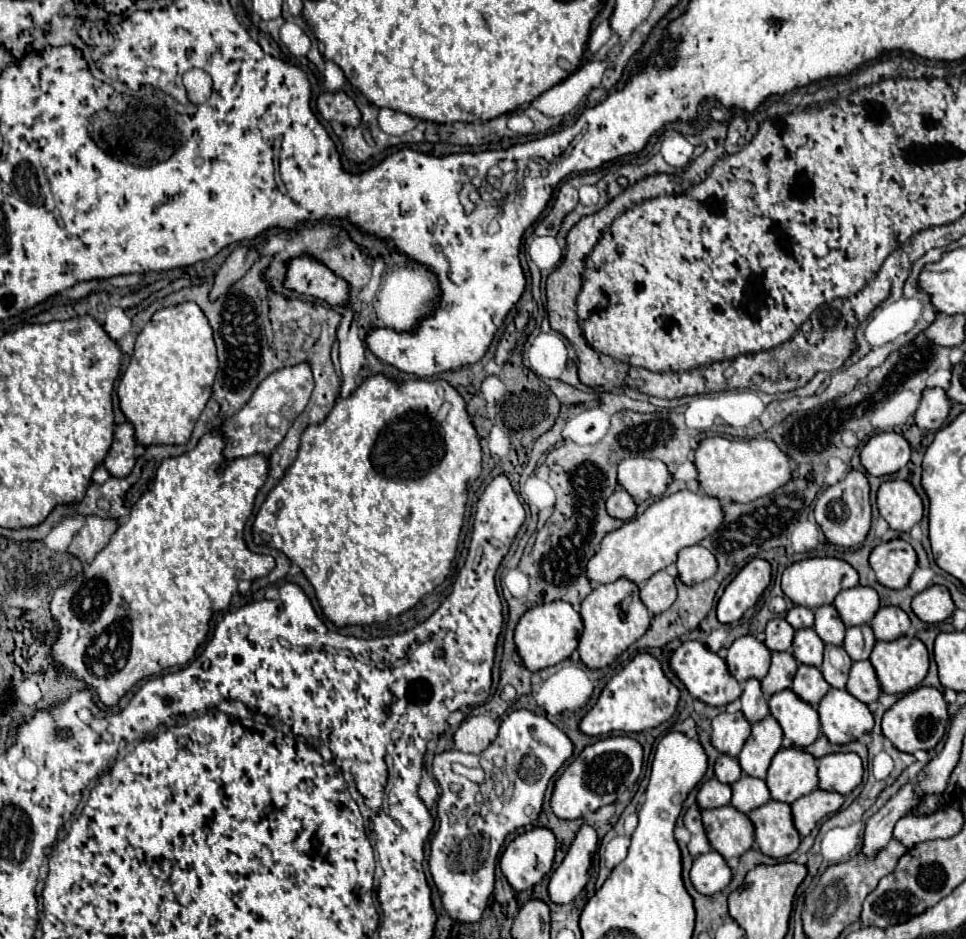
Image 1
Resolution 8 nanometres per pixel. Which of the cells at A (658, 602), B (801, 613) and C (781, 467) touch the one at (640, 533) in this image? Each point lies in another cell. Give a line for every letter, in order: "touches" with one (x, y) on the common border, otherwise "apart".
A: touches (651, 576)
B: apart
C: touches (708, 495)

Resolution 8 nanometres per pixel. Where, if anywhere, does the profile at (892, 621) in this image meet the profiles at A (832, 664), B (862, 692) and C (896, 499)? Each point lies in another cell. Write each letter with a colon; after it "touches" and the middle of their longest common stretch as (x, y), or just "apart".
A: apart
B: apart
C: apart

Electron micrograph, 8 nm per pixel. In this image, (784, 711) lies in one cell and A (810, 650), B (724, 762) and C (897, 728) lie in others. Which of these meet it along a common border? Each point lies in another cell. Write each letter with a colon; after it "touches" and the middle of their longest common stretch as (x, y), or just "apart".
A: apart
B: apart
C: apart

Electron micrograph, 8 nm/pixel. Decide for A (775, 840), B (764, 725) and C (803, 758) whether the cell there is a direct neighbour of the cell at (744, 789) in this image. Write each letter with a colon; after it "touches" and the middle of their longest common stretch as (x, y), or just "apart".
A: touches (759, 806)
B: touches (753, 776)
C: touches (768, 788)

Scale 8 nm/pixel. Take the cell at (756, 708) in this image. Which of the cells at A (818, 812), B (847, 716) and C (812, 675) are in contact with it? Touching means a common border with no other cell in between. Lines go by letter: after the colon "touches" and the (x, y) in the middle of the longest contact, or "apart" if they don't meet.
A: apart
B: apart
C: apart

